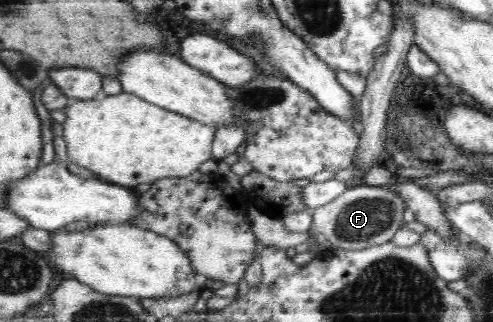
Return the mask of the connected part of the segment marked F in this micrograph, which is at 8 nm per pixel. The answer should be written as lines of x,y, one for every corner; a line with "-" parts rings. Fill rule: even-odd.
363,182
351,185
345,193
339,195
327,206
314,210
314,226
311,234
327,240
331,248
345,251
382,245
391,242
404,223
403,212
407,209
401,195
391,189
390,184
382,187
371,187

